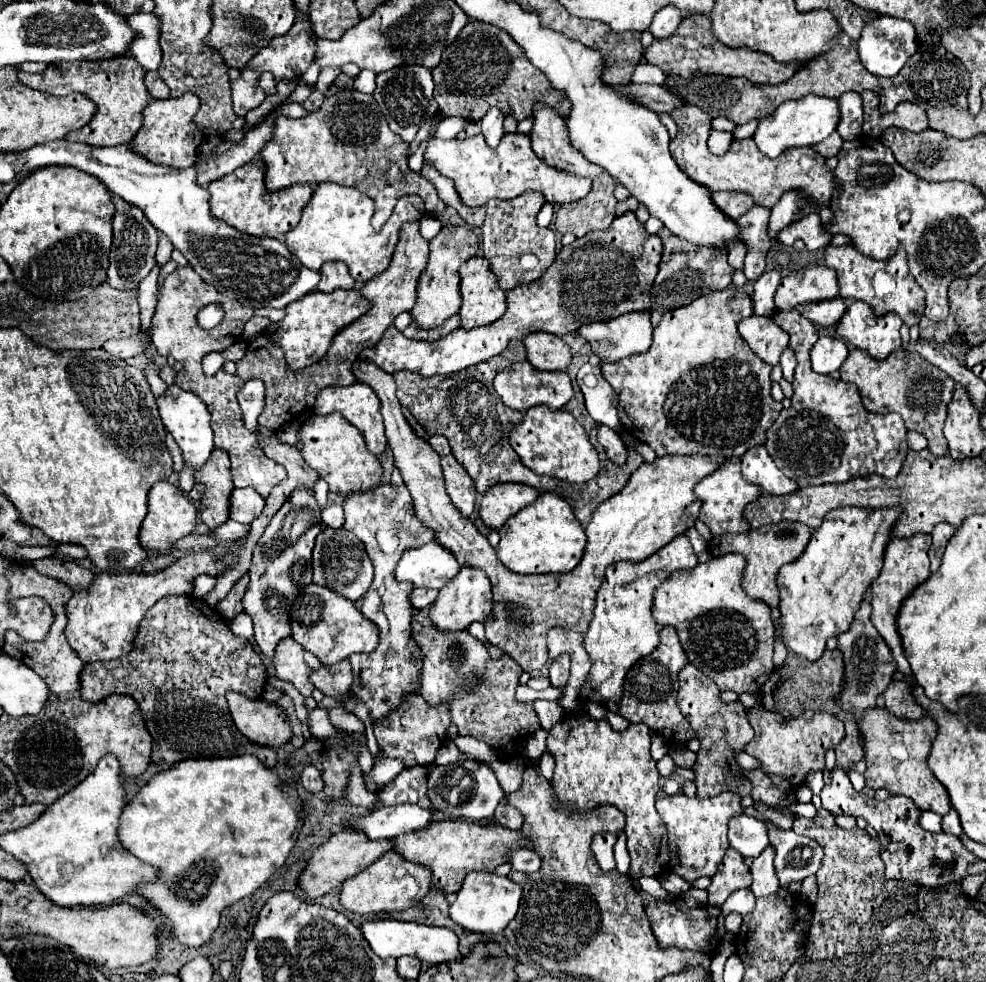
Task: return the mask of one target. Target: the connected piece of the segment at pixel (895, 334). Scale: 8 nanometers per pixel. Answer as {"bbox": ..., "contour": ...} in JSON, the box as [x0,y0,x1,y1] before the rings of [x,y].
{"bbox":[835,302,901,360],"contour":[[[853,302],[835,326],[847,344],[869,352],[875,360],[885,360],[893,350],[901,348],[899,328],[901,320],[897,316],[875,316],[865,302]]]}

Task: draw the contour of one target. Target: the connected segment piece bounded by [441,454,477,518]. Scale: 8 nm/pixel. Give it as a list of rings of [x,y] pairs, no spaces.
[[[451,454],[441,458],[441,468],[443,468],[446,492],[453,506],[457,506],[457,510],[465,518],[469,518],[475,506],[475,496],[477,496],[477,490],[473,488],[473,480],[461,468],[461,464],[457,464],[457,460]]]

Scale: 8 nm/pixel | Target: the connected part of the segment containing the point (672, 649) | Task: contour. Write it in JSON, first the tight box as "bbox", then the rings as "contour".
{"bbox":[619,626,695,744],"contour":[[[665,626],[659,636],[661,636],[661,644],[627,672],[623,686],[623,700],[619,702],[619,714],[629,722],[647,724],[653,732],[659,732],[661,736],[665,736],[675,744],[687,744],[695,736],[695,732],[691,724],[685,720],[685,716],[679,712],[675,702],[677,674],[687,664],[687,656],[679,644],[675,628]]]}

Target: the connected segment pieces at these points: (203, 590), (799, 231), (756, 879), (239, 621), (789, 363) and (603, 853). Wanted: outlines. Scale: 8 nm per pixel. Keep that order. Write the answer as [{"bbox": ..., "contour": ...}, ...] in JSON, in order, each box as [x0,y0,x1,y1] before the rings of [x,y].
[{"bbox":[193,574,215,598],"contour":[[[201,574],[201,576],[195,578],[195,592],[193,592],[193,596],[199,596],[199,598],[205,596],[213,586],[215,586],[215,578],[209,576],[209,574]]]},{"bbox":[777,214,831,250],"contour":[[[809,214],[793,224],[789,224],[785,230],[777,232],[777,242],[781,246],[793,246],[797,238],[801,238],[807,246],[807,250],[817,250],[829,244],[831,236],[829,232],[821,232],[821,220],[817,214]]]},{"bbox":[751,844,781,898],"contour":[[[769,844],[751,864],[751,876],[753,876],[751,890],[757,898],[771,896],[781,890],[775,868],[773,868],[773,856],[775,856],[775,848]]]},{"bbox":[231,612,253,640],"contour":[[[241,612],[237,614],[237,618],[231,620],[231,630],[235,636],[239,638],[245,638],[245,640],[251,640],[253,638],[253,622],[251,622],[251,616]]]},{"bbox":[781,348,797,382],"contour":[[[787,348],[781,354],[781,368],[783,368],[783,378],[787,378],[789,382],[793,382],[793,370],[795,370],[797,362],[795,362],[795,352],[791,348]]]},{"bbox":[593,834,617,872],"contour":[[[597,834],[593,838],[593,854],[597,858],[597,864],[601,866],[601,870],[609,872],[615,868],[615,858],[613,858],[613,846],[617,842],[617,836],[613,834]]]}]

